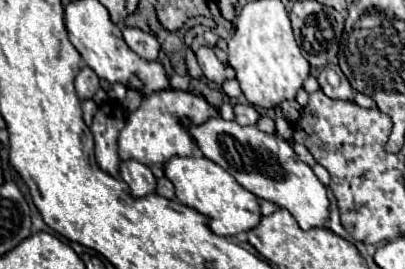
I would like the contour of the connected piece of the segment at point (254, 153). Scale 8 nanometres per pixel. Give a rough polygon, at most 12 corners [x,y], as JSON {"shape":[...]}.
{"shape":[[182,122],[200,152],[302,230],[330,220],[326,186],[280,136]]}

